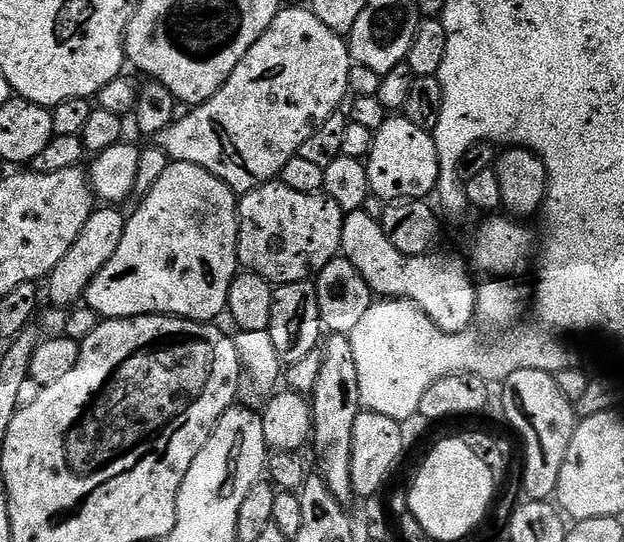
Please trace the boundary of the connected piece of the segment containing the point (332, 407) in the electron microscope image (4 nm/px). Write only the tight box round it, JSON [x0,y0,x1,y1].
[312,334,362,497]

